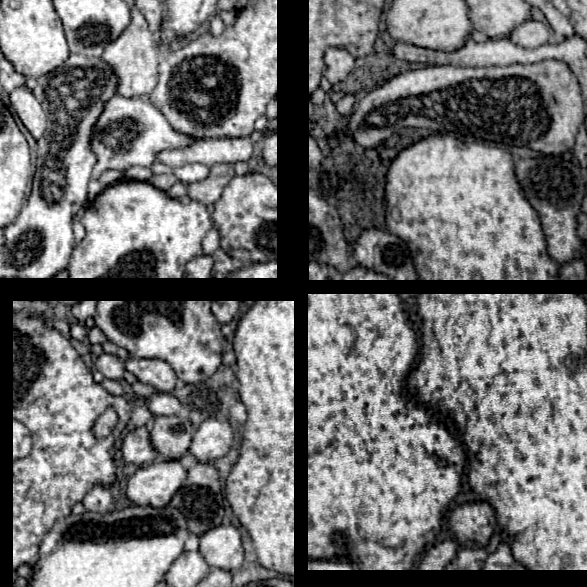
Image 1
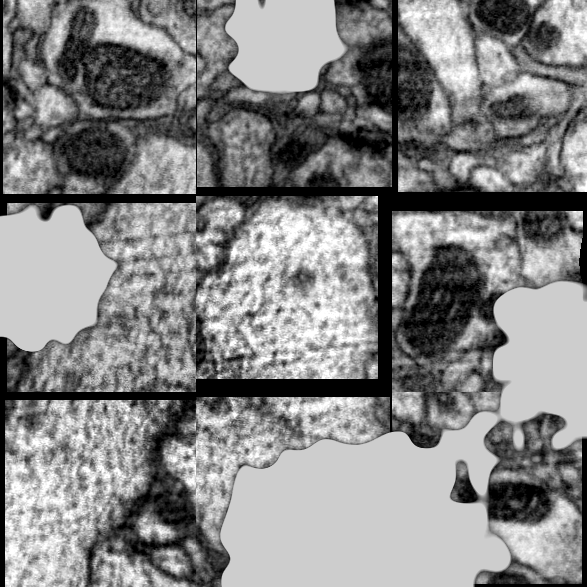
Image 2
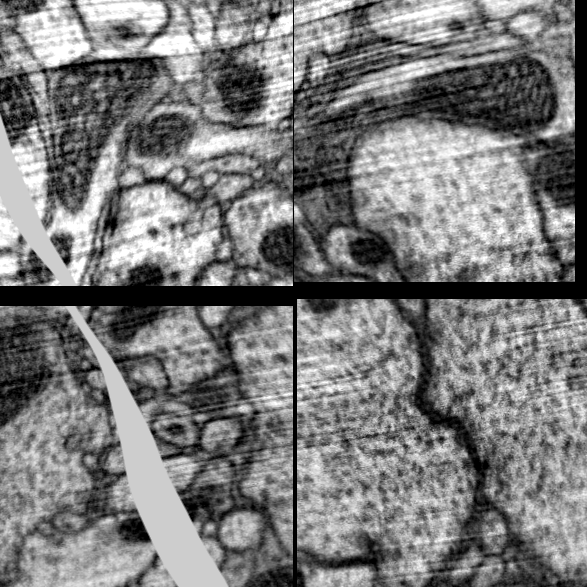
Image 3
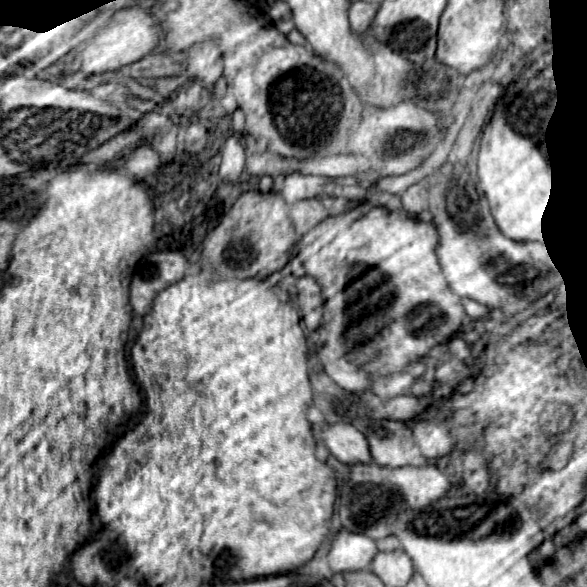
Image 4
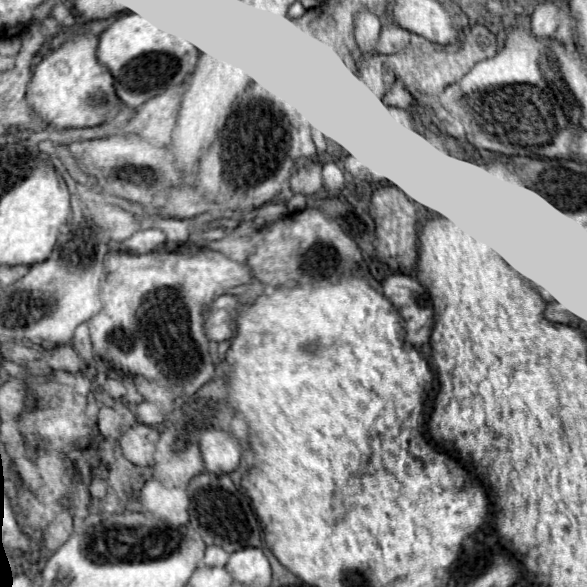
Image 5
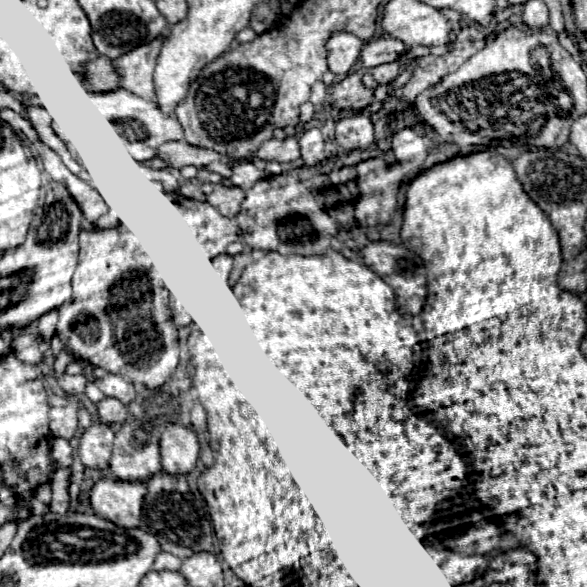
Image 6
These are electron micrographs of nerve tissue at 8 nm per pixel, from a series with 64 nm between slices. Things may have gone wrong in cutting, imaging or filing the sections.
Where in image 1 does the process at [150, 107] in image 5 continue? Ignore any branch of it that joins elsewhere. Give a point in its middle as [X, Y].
[133, 57]

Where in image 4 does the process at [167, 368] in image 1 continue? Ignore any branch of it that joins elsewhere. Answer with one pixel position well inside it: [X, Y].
[400, 383]

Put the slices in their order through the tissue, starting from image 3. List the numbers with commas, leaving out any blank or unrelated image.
3, 1, 4, 6, 5, 2

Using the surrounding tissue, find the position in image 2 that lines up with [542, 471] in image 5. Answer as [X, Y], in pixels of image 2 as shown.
[102, 423]

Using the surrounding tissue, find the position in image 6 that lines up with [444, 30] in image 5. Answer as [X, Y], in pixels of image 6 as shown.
[432, 32]

